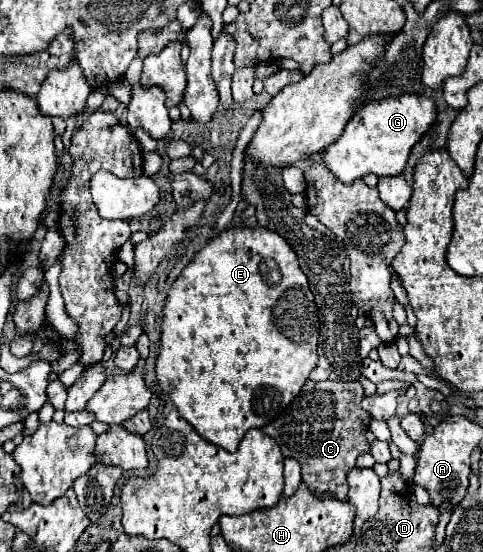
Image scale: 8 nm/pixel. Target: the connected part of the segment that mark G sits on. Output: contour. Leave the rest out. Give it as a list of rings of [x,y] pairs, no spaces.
[[[423,95],[387,97],[379,103],[369,103],[361,107],[347,123],[347,131],[343,131],[343,135],[323,151],[325,165],[343,183],[353,183],[369,173],[377,177],[401,175],[413,145],[421,141],[435,117],[437,107],[433,99]]]

